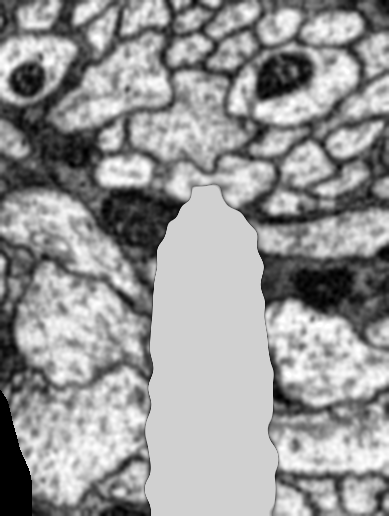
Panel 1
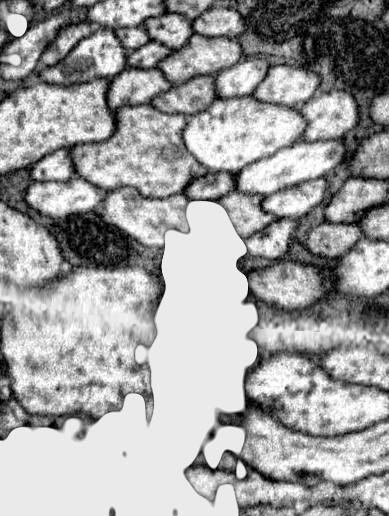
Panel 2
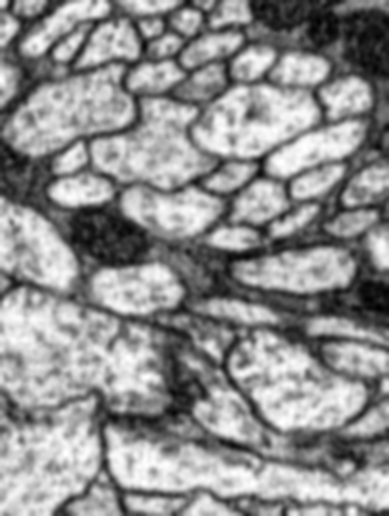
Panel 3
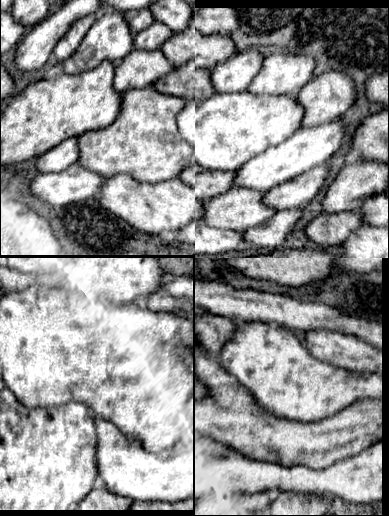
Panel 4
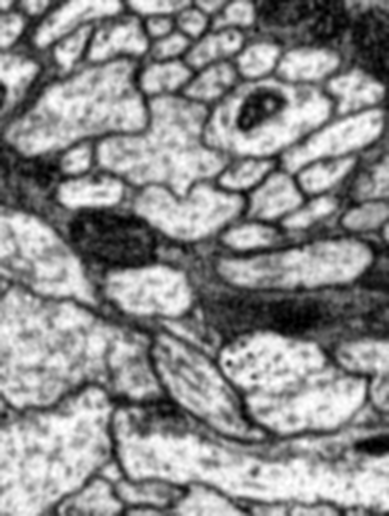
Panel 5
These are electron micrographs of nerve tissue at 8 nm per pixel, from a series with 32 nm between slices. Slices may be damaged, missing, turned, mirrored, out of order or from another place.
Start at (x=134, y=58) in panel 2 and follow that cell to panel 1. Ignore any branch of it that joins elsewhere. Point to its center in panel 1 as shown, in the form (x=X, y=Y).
(x=194, y=19)

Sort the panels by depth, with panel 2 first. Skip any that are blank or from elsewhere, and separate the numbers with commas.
2, 4, 3, 5, 1

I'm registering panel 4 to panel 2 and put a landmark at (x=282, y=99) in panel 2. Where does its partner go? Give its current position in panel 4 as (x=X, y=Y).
(x=274, y=92)

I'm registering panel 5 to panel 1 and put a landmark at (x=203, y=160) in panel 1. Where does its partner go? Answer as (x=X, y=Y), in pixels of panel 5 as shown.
(x=180, y=186)

